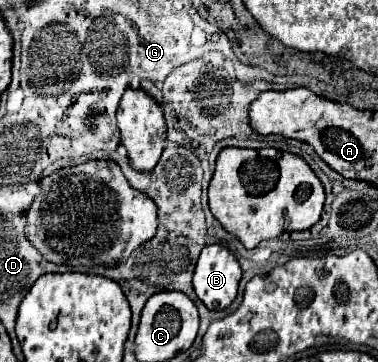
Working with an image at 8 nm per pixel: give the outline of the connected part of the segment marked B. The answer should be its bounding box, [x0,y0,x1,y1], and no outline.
[194,245,242,309]

